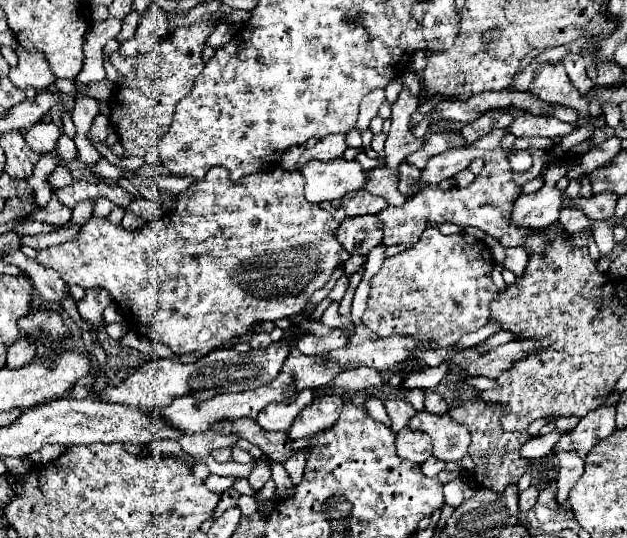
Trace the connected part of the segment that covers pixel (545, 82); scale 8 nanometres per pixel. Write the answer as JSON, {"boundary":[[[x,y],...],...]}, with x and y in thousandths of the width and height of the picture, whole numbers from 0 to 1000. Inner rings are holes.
{"boundary":[[[895,113],[863,121],[860,139],[844,158],[844,173],[856,177],[863,188],[872,188],[872,191],[892,191],[892,195],[901,195],[901,199],[917,199],[927,214],[923,232],[936,229],[933,225],[933,217],[939,210],[936,191],[927,184],[927,173],[907,151]]]}

